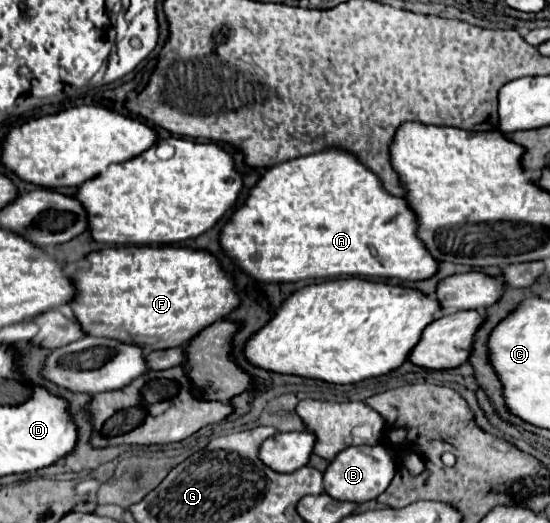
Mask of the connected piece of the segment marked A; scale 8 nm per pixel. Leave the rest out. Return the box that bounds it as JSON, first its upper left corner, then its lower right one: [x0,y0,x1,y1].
[220,147,438,281]

